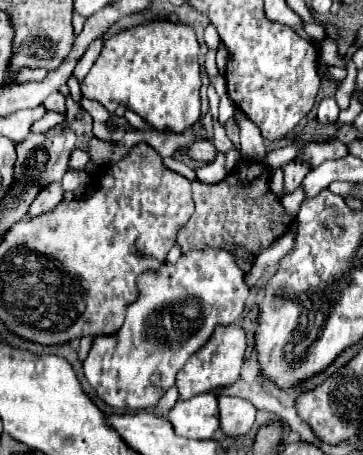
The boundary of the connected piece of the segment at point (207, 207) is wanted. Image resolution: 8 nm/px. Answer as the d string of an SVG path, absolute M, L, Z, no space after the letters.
M244 162L236 172L226 176L218 184L192 182L192 198L196 210L188 224L180 230L178 244L182 252L202 246L224 248L232 252L232 248L244 246L250 260L254 260L260 252L264 252L274 240L278 240L292 224L294 216L288 216L280 204L280 198L270 192L268 186L270 170L256 162Z

